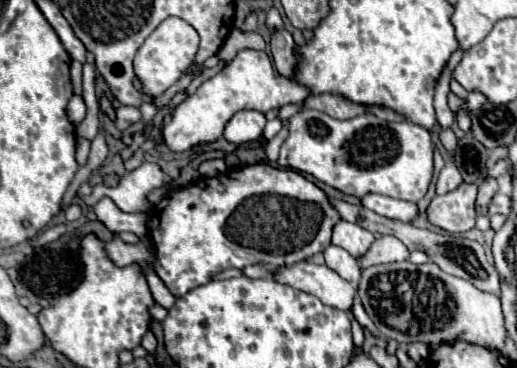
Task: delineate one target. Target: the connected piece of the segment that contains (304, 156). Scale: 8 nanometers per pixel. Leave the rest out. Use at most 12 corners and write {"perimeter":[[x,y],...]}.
{"perimeter":[[302,110],[278,164],[352,196],[418,202],[432,140],[414,122]]}

